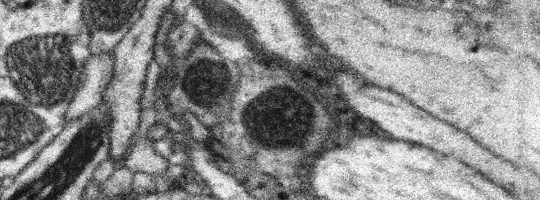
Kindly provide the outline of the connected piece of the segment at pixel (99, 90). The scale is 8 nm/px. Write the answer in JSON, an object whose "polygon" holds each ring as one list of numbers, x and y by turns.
{"polygon":[[113,52,91,54,84,64,78,87,68,105,64,125,82,114,92,112,92,109,102,102,112,75,114,75]]}

